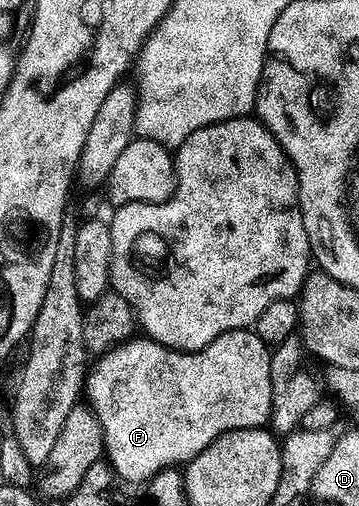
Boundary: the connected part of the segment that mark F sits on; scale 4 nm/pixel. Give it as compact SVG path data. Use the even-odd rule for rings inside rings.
M239 328L230 330L214 342L210 342L202 350L197 352L175 352L173 348L167 348L151 338L133 338L127 343L117 348L112 348L109 352L103 353L96 365L91 365L87 373L86 400L93 412L95 412L98 422L104 428L104 451L107 461L115 470L117 476L129 482L147 482L156 476L164 468L187 465L189 460L194 459L210 442L217 440L222 434L230 430L242 430L243 428L263 428L272 419L272 383L270 382L270 358L272 353L270 346L258 338L258 334L252 328Z

